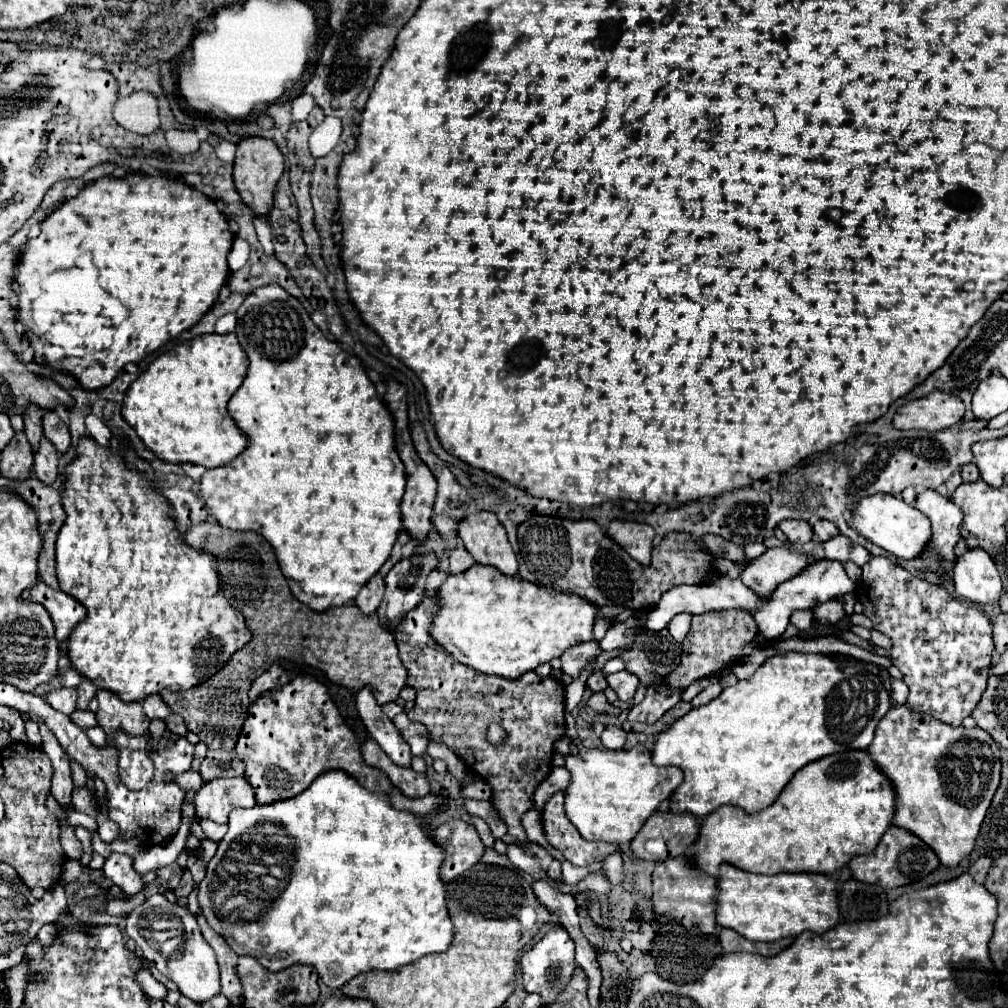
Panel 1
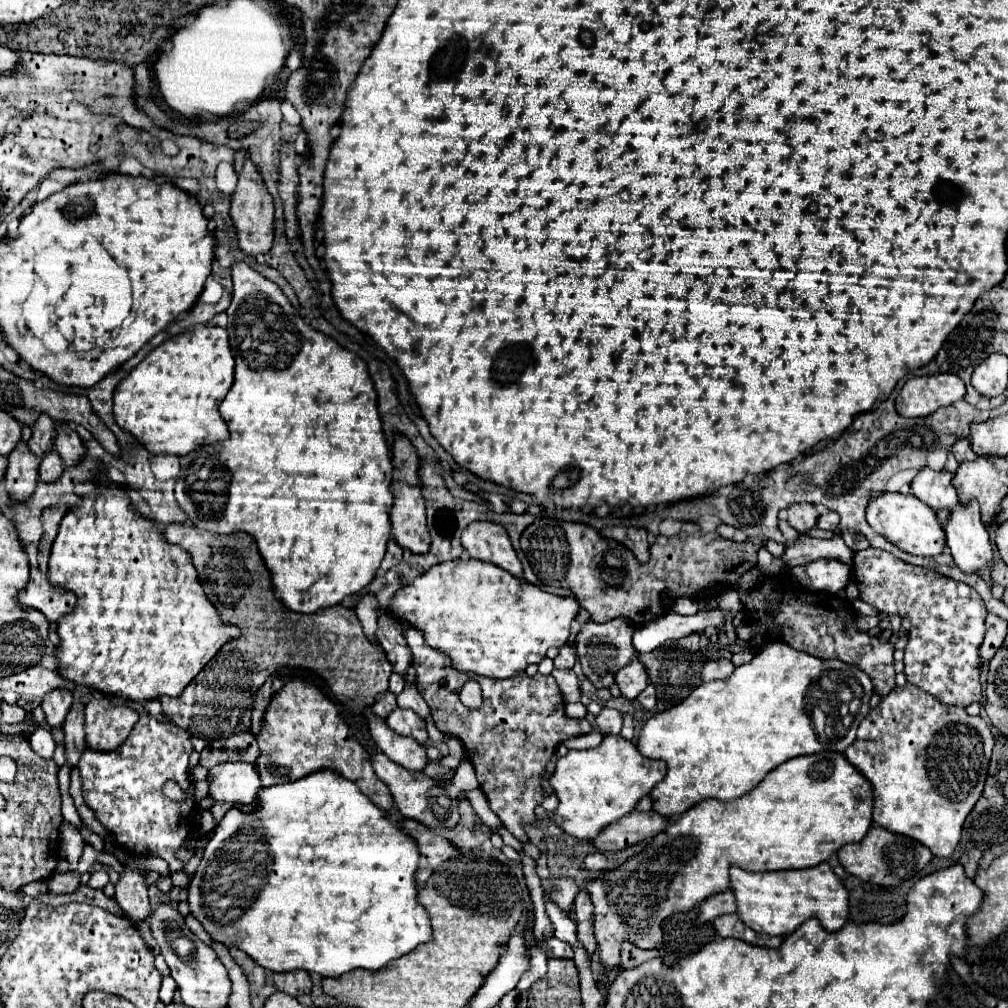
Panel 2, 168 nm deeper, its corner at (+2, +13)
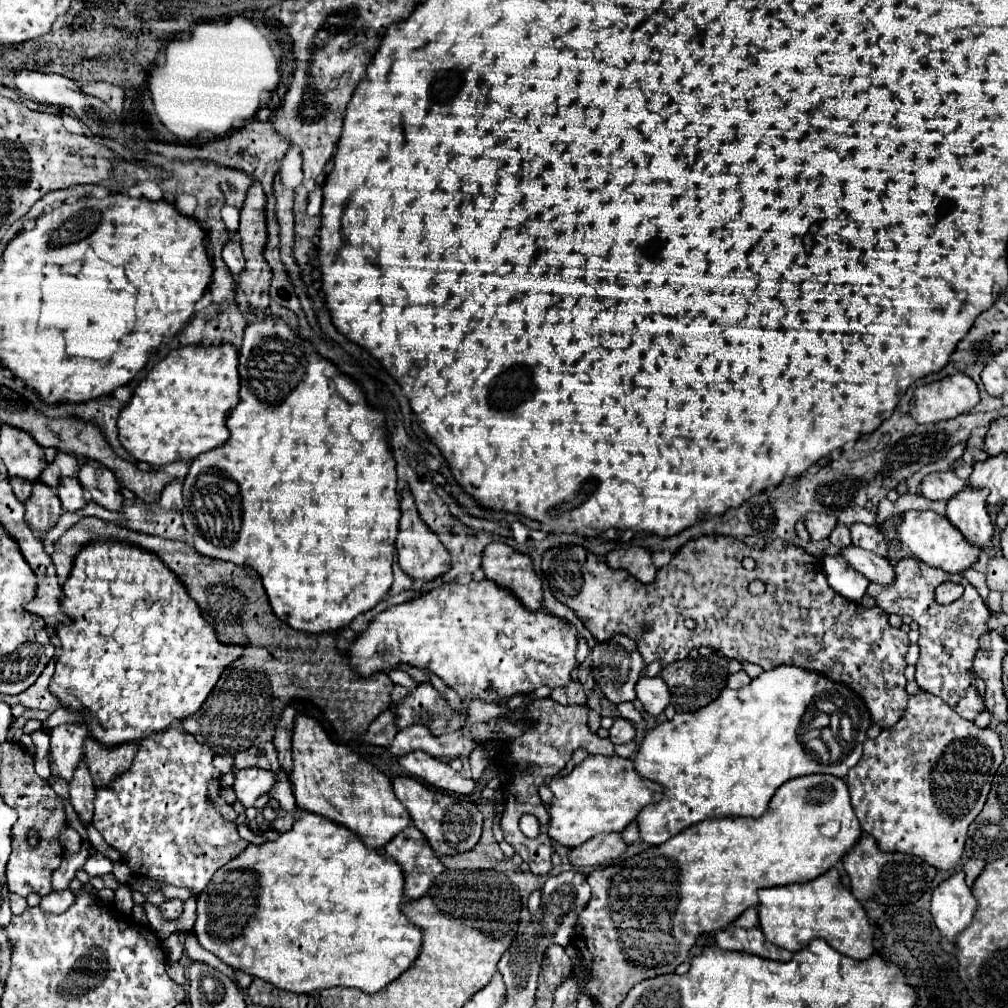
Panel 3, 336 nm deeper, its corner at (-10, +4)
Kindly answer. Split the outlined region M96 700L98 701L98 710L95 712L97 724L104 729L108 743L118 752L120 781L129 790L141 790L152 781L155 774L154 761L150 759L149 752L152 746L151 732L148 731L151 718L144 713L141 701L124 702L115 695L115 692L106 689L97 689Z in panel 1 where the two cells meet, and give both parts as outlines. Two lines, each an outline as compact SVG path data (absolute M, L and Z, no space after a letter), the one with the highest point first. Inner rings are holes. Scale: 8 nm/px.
M97 689L96 700L97 724L104 729L108 742L115 731L126 731L132 736L139 736L149 730L151 718L144 713L141 701L124 702L115 692L106 689Z
M115 731L108 743L118 752L118 771L120 781L137 791L146 787L155 774L154 761L150 759L152 746L151 732L132 736L126 731Z

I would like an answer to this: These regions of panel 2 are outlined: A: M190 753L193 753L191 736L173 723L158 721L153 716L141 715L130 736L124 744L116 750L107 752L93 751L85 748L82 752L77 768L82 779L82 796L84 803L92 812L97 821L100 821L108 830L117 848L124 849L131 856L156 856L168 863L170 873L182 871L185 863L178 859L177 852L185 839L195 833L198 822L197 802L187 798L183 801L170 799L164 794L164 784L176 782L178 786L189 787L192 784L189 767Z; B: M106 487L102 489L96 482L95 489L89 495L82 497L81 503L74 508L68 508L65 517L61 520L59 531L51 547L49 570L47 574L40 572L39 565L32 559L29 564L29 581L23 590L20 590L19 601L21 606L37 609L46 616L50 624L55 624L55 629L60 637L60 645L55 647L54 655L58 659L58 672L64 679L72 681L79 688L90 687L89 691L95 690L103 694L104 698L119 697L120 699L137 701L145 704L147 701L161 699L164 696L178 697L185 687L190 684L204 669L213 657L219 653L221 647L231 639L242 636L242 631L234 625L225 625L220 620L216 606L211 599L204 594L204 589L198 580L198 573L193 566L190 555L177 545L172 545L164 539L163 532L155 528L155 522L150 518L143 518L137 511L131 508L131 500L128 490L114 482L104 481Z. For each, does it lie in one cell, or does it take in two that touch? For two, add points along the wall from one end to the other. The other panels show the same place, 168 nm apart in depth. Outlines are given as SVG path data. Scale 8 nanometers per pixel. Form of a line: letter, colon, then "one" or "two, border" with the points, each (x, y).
A: one
B: two, border (47, 574), (51, 584), (72, 592), (76, 598), (70, 612), (55, 624)

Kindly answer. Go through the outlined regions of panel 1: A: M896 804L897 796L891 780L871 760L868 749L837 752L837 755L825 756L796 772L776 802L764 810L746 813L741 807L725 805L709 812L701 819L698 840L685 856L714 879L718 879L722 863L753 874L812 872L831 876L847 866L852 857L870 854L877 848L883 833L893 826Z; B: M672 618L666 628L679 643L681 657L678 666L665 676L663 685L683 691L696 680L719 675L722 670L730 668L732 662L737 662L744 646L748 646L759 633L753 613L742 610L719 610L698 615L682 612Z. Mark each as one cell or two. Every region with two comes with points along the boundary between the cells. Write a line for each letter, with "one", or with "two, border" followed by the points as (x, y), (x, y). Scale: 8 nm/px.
A: one
B: two, border (694, 615), (691, 618), (691, 626), (687, 634), (679, 644)

